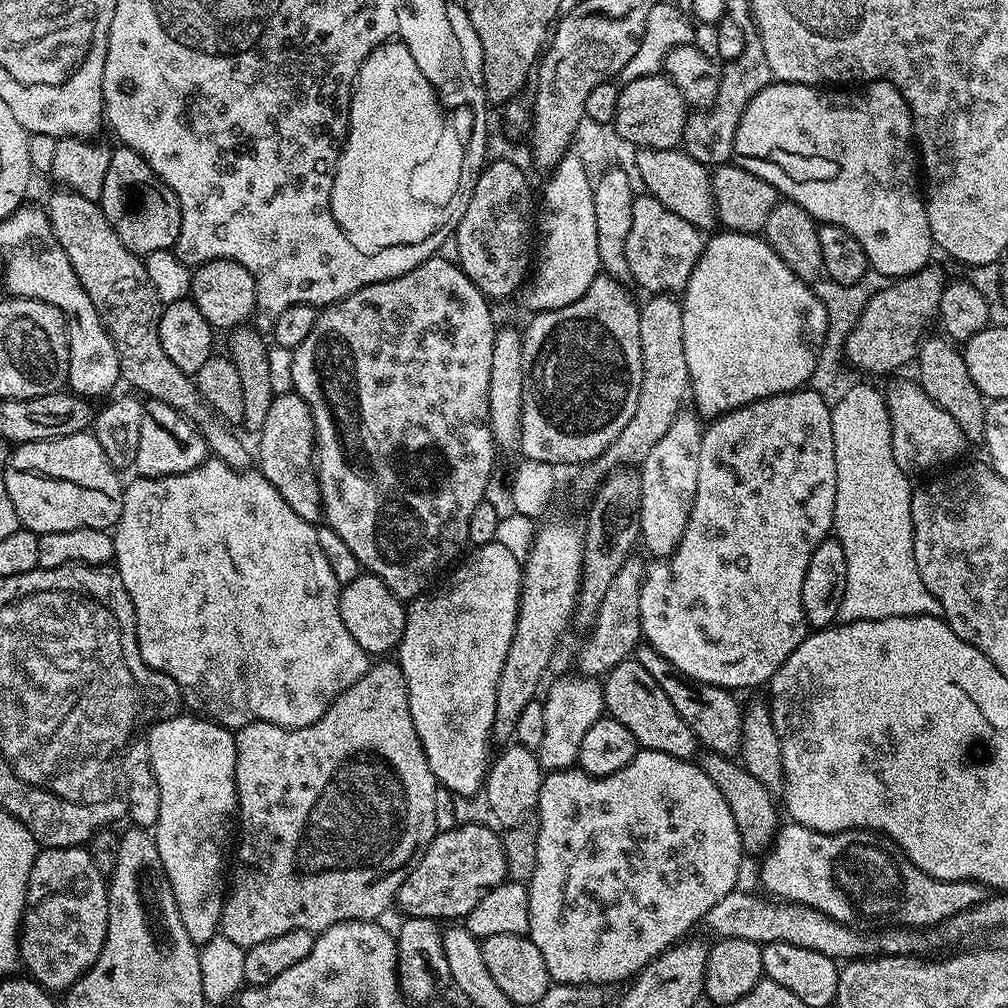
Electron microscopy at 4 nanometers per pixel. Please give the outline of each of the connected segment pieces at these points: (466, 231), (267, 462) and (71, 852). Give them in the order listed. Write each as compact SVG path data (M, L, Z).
M494 160L485 163L478 182L474 182L470 202L459 213L454 253L470 282L492 302L504 300L515 292L517 295L534 260L534 208L532 212L528 176L512 160Z
M295 390L281 396L273 395L270 410L266 413L266 422L259 430L258 439L260 439L260 452L258 448L258 471L260 475L267 478L270 486L274 486L274 490L278 490L278 494L282 494L282 498L286 498L286 506L290 506L290 510L294 510L294 514L298 514L298 518L316 524L323 517L324 503L320 497L320 484L316 480L314 467L316 427L312 421L312 411L308 403Z
M87 847L49 848L37 851L30 872L24 923L20 925L20 958L27 975L53 994L67 993L94 966L102 954L108 929L108 885Z

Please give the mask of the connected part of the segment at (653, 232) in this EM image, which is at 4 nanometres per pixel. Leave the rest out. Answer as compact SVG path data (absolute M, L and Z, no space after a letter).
M647 194L637 195L634 202L634 218L630 221L630 234L626 237L626 266L628 276L636 279L640 288L645 288L648 294L680 294L683 293L686 282L690 282L690 274L698 262L701 252L704 251L706 243L701 229L696 228L678 214L666 210L662 202L658 202Z

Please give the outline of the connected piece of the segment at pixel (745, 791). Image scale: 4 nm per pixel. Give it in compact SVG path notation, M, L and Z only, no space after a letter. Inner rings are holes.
M705 751L703 755L698 760L700 769L704 771L706 778L710 778L710 782L714 782L714 786L718 786L718 790L722 790L722 798L726 798L726 806L730 806L730 814L734 817L734 826L738 826L745 853L763 853L775 840L778 831L777 801L770 790L766 790L766 786L762 786L762 782L758 782L758 778L754 778L754 774L744 768L739 759L709 751Z

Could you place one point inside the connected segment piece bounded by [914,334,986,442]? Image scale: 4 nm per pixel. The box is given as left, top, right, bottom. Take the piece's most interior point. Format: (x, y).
(941, 372)

